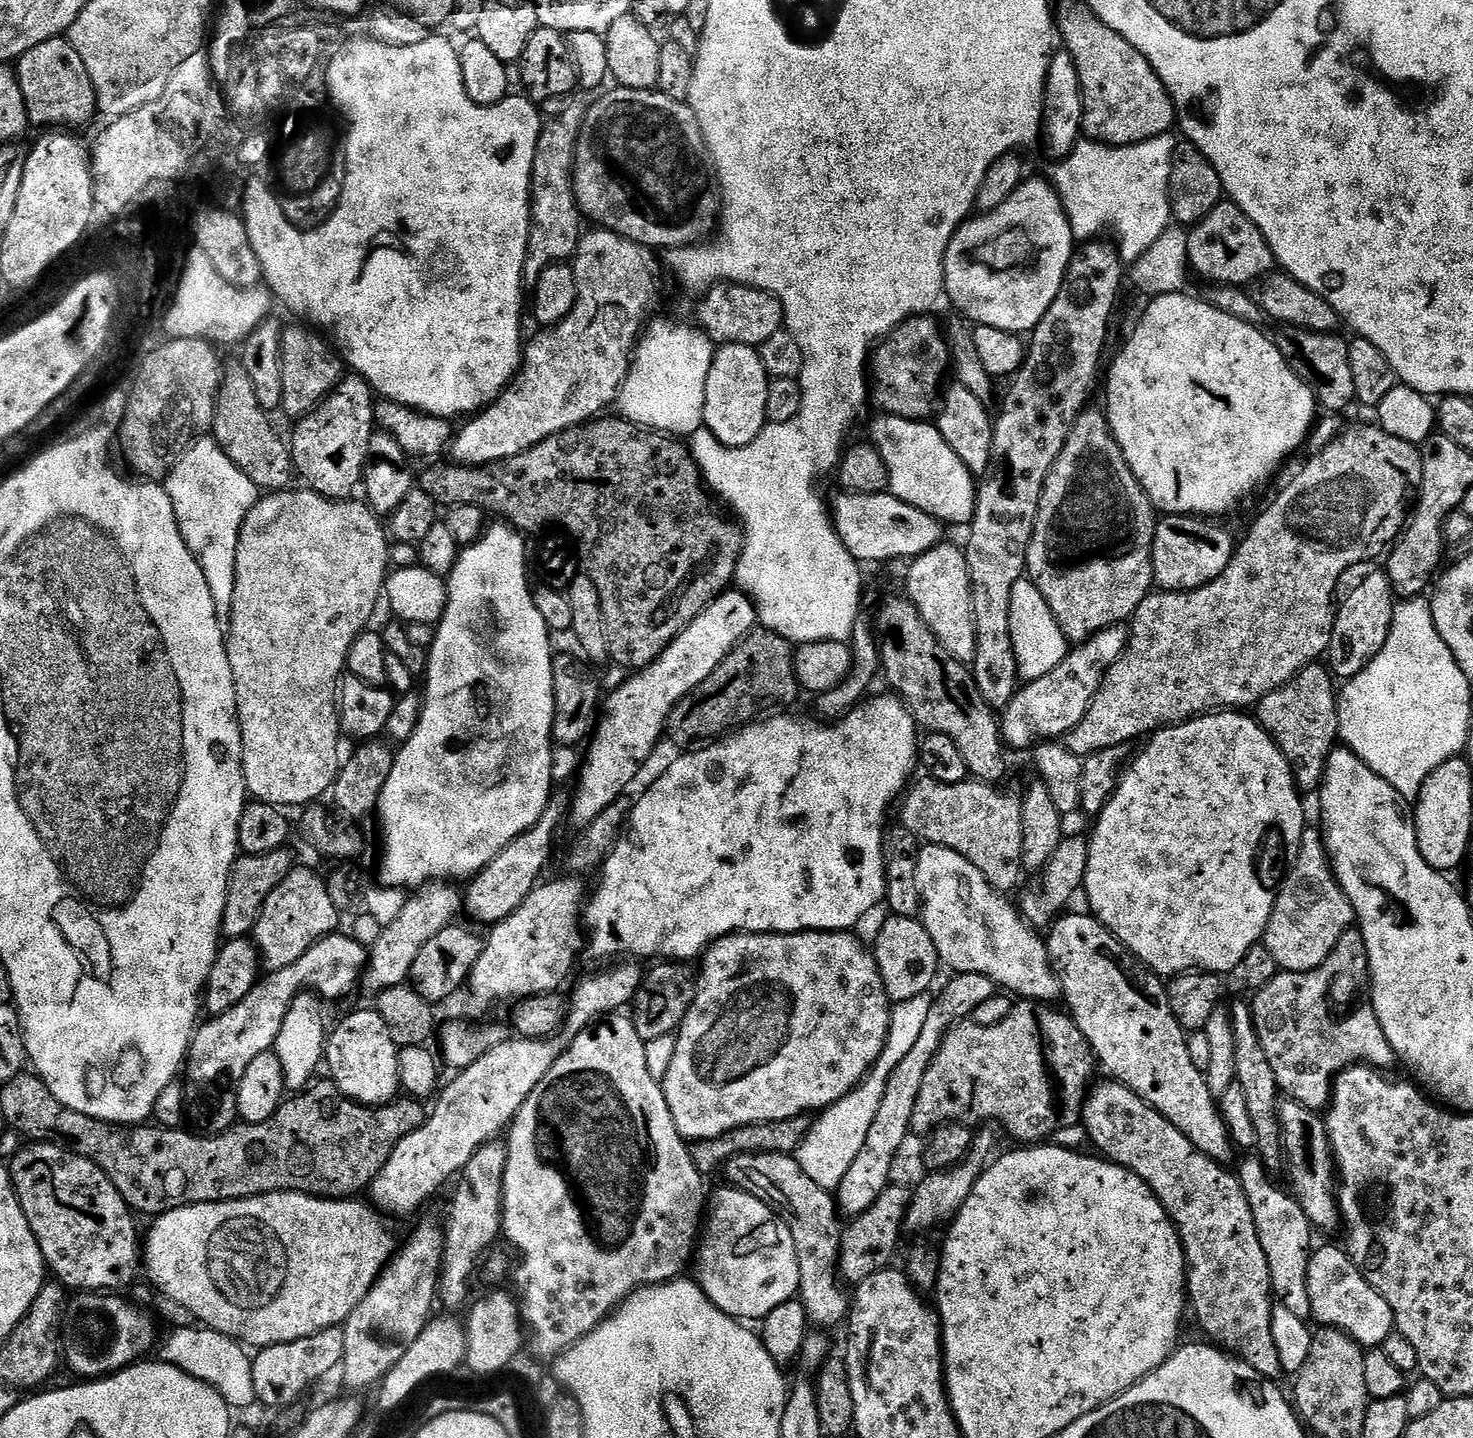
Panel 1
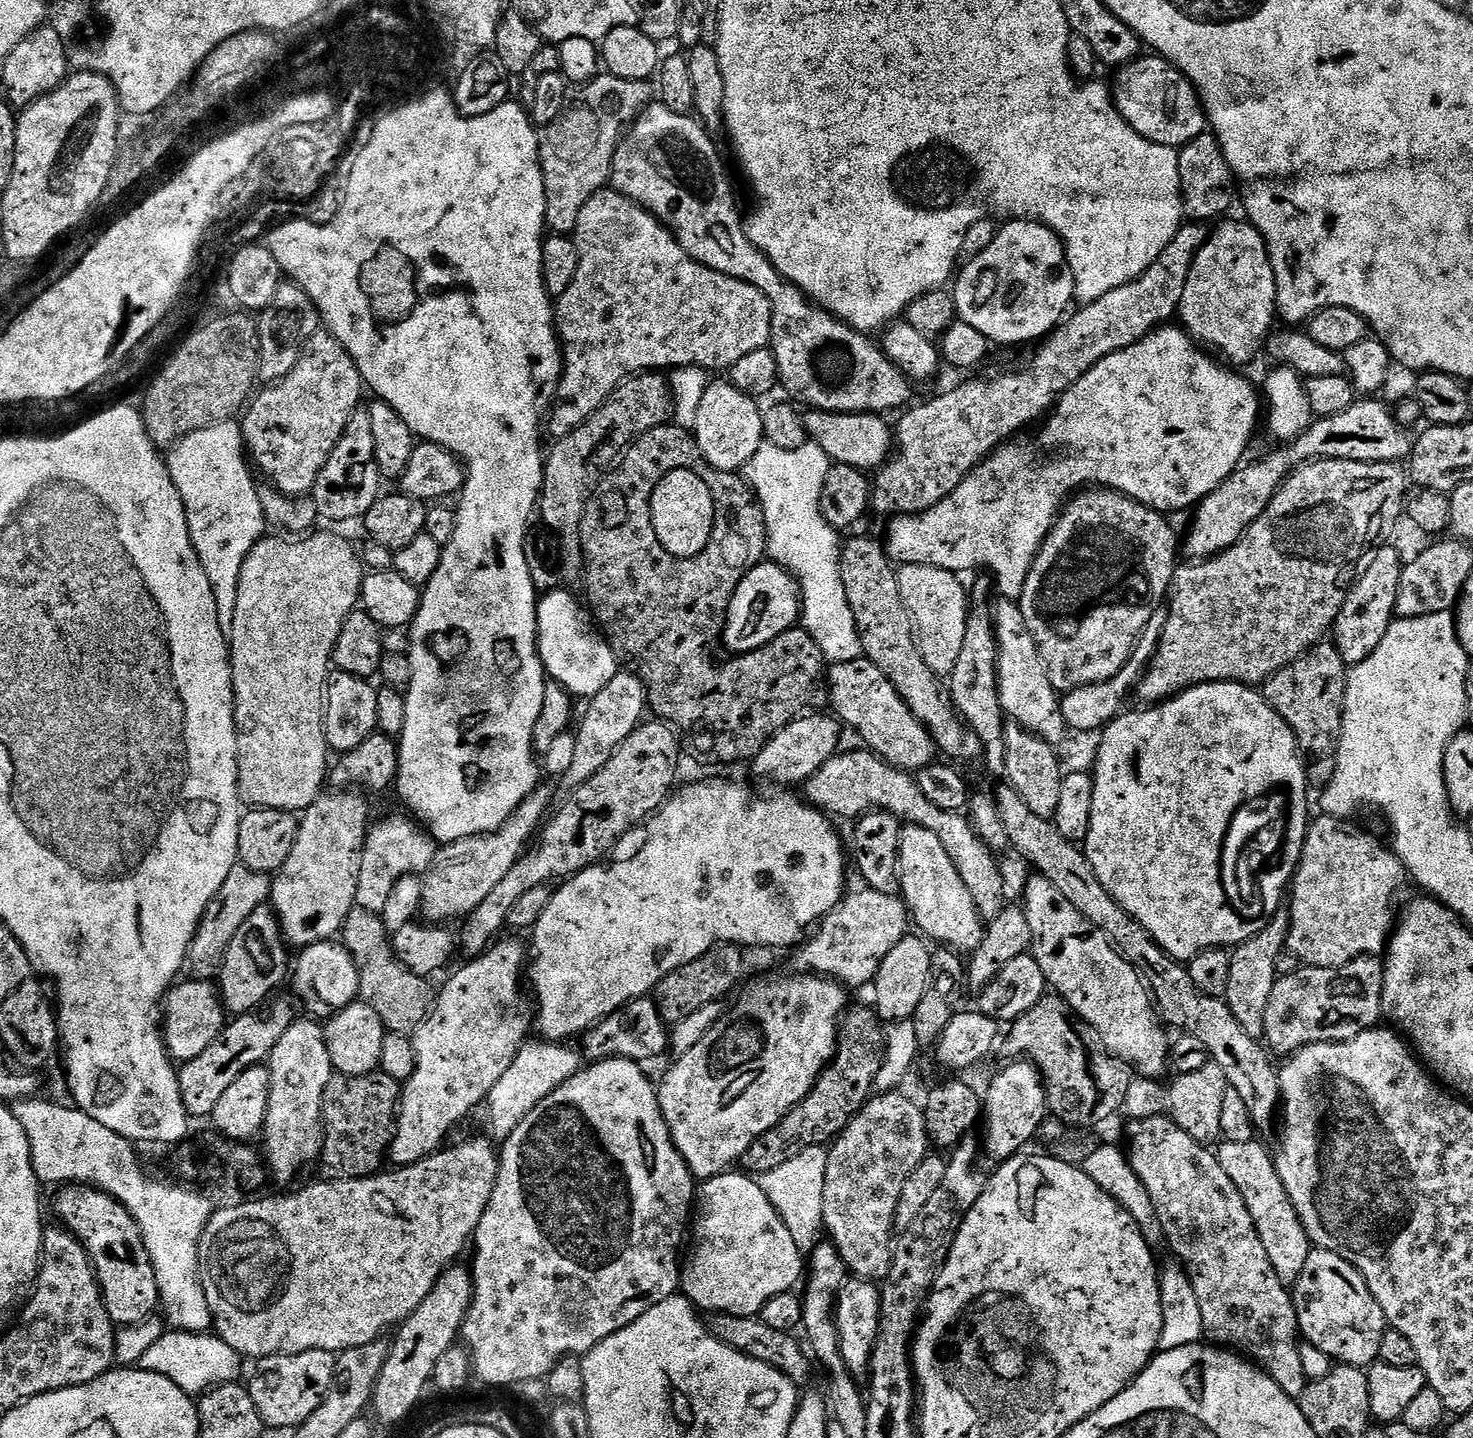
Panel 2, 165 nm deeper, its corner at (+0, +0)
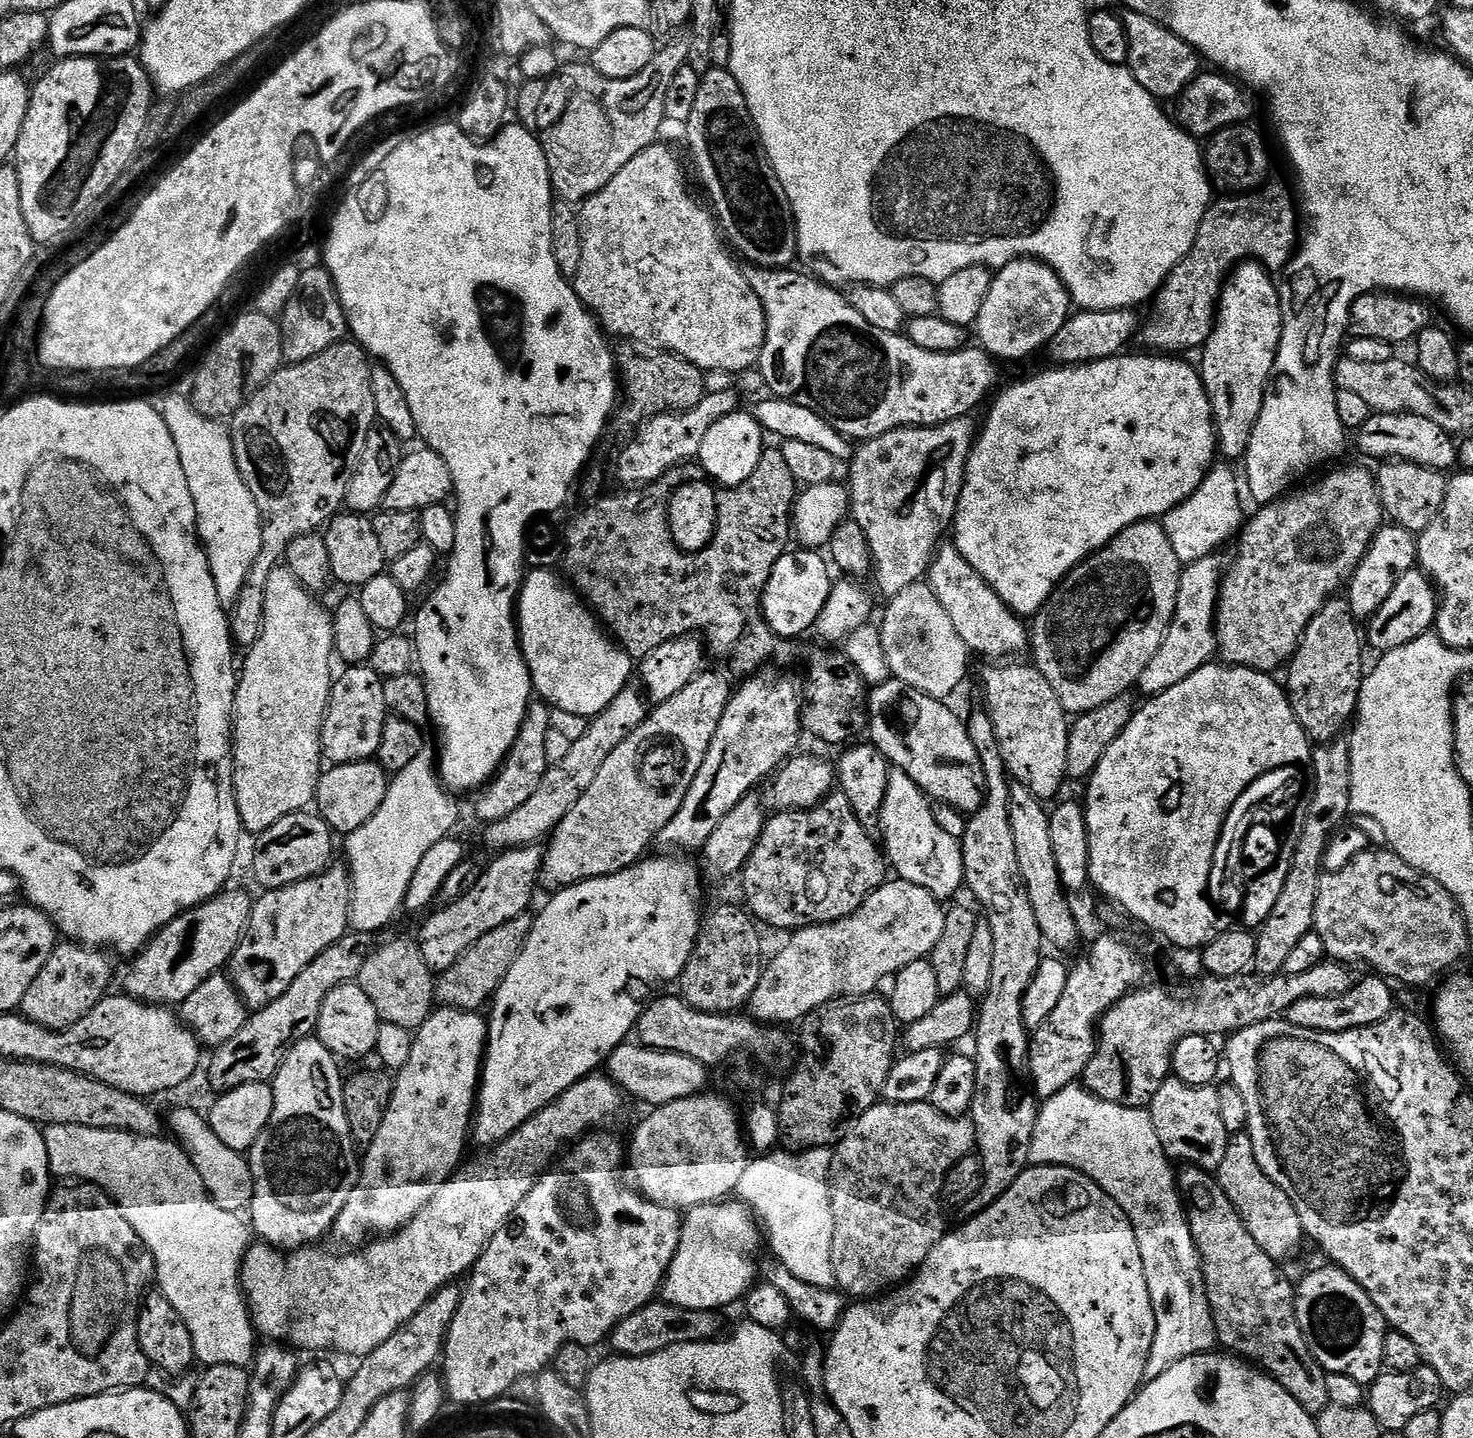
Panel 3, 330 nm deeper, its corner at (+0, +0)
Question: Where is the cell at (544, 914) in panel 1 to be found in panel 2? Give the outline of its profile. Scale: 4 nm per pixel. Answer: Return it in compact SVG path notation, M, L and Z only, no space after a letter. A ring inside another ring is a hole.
M504 940L492 945L482 956L477 956L465 968L460 968L448 981L444 984L444 989L439 989L438 995L434 1000L432 1013L428 1015L428 1020L423 1028L417 1028L414 1033L414 1043L416 1045L416 1070L402 1088L400 1098L400 1106L398 1109L398 1119L396 1122L396 1137L392 1140L390 1149L390 1160L393 1165L403 1166L406 1164L417 1164L420 1160L424 1160L428 1156L433 1156L436 1152L441 1151L445 1147L448 1135L475 1110L476 1107L483 1105L487 1101L488 1095L494 1090L495 1084L506 1074L506 1070L510 1069L511 1063L514 1062L515 1056L519 1054L519 1050L529 1039L528 1027L533 1027L534 1020L528 1017L528 1000L524 997L524 992L520 989L520 971L526 968L526 948L519 944L516 940Z

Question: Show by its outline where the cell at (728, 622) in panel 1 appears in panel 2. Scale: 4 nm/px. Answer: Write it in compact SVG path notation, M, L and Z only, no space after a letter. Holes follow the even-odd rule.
M771 562L753 564L746 578L742 578L728 607L722 644L725 644L732 654L753 652L787 632L801 619L801 616L802 597L800 583L796 578L781 564Z

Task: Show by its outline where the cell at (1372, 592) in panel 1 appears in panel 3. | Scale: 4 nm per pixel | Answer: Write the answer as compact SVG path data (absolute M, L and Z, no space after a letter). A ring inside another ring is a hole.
M1395 526L1381 527L1376 533L1366 554L1360 560L1360 565L1354 570L1352 579L1346 585L1346 599L1357 621L1371 620L1372 615L1382 606L1382 602L1390 598L1400 577L1417 567L1416 541L1417 537L1413 533Z

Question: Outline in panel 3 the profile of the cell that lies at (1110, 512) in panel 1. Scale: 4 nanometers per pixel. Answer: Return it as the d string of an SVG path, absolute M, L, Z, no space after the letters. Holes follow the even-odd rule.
M1144 520L1141 524L1130 526L1125 532L1115 536L1102 551L1091 557L1087 568L1088 577L1085 580L1078 581L1069 592L1061 591L1045 607L1044 611L1036 613L1030 624L1030 655L1033 656L1031 659L1034 661L1035 668L1046 678L1046 682L1050 682L1050 686L1054 686L1054 694L1058 694L1058 702L1062 702L1064 711L1068 714L1092 712L1096 708L1106 706L1106 702L1110 702L1114 698L1131 693L1131 688L1135 689L1139 685L1142 670L1146 670L1146 666L1150 666L1154 654L1158 654L1158 650L1164 644L1164 635L1172 624L1174 610L1178 602L1178 586L1182 571L1178 554L1174 554L1174 546L1170 546L1170 538L1166 538L1164 533L1163 523L1150 520Z

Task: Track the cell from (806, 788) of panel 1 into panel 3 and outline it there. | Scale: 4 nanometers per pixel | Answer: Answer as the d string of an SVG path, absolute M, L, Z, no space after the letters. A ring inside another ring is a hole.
M656 856L653 860L648 859L641 859L632 867L613 876L584 880L580 884L562 888L549 899L552 901L540 913L535 913L532 929L490 1004L492 1016L487 1017L488 1043L474 1109L474 1140L476 1136L478 1143L488 1144L487 1146L499 1144L509 1134L518 1131L531 1116L539 1114L547 1104L553 1104L555 1100L559 1100L563 1092L570 1090L570 1086L574 1086L585 1076L593 1075L607 1061L612 1051L633 1035L636 1021L644 1013L645 1007L653 995L652 988L658 987L659 984L668 984L671 980L672 983L679 981L680 975L684 973L684 967L688 965L692 951L696 948L696 940L700 937L702 927L699 904L699 900L704 896L704 888L700 885L702 872L697 865L695 868L688 860L671 860L668 856Z

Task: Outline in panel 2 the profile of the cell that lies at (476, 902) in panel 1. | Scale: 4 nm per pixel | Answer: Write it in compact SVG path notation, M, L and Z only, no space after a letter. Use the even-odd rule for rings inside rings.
M617 671L617 674L606 684L598 695L591 697L582 724L576 730L576 742L573 765L562 778L570 790L575 790L600 772L610 758L626 740L639 728L643 721L644 712L647 713L647 688L632 672Z

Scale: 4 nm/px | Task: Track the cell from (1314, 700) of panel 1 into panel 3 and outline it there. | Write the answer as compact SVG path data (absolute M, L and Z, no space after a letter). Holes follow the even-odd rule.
M1333 598L1322 610L1318 610L1318 614L1314 614L1287 665L1288 701L1309 741L1317 745L1333 743L1339 737L1336 735L1344 727L1345 731L1355 717L1362 677L1366 672L1360 644L1362 648L1362 628L1353 616L1347 599Z

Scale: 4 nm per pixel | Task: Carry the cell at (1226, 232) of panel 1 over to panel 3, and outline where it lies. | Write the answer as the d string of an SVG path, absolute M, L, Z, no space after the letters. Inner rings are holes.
M1245 262L1232 269L1216 310L1216 325L1204 343L1198 371L1212 403L1218 448L1230 459L1239 461L1248 453L1248 443L1258 414L1264 405L1264 391L1272 379L1274 362L1282 338L1281 289L1276 288L1263 264Z

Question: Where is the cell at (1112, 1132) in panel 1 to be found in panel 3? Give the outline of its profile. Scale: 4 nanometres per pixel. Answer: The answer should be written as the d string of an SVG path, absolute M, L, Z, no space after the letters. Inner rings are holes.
M1185 1167L1178 1176L1178 1188L1181 1193L1186 1194L1188 1225L1192 1231L1192 1237L1196 1243L1196 1249L1200 1255L1200 1261L1204 1267L1204 1289L1208 1292L1208 1301L1212 1307L1212 1321L1216 1327L1216 1339L1221 1349L1227 1350L1229 1353L1235 1354L1237 1357L1243 1358L1245 1361L1251 1362L1253 1365L1259 1366L1267 1371L1272 1379L1277 1380L1284 1389L1294 1398L1294 1402L1298 1402L1298 1406L1302 1406L1308 1412L1319 1414L1328 1407L1328 1376L1324 1367L1314 1358L1314 1354L1310 1354L1310 1346L1306 1346L1306 1338L1302 1338L1300 1327L1296 1321L1296 1294L1294 1291L1293 1281L1280 1280L1280 1272L1277 1261L1270 1258L1270 1254L1266 1254L1266 1250L1262 1250L1262 1246L1258 1246L1258 1242L1254 1242L1254 1238L1250 1238L1250 1230L1246 1230L1246 1226L1242 1222L1242 1218L1238 1214L1236 1207L1230 1202L1230 1198L1220 1188L1219 1183L1209 1173L1202 1168Z

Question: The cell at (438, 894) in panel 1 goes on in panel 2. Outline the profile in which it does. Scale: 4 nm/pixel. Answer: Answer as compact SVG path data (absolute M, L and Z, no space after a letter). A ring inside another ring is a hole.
M538 786L498 831L462 838L439 849L432 868L422 880L424 890L420 911L429 925L444 926L452 922L448 920L471 916L474 909L482 906L482 902L486 902L486 898L494 894L494 886L498 886L498 882L502 882L502 878L506 878L506 874L514 870L549 815L552 792L544 787Z

